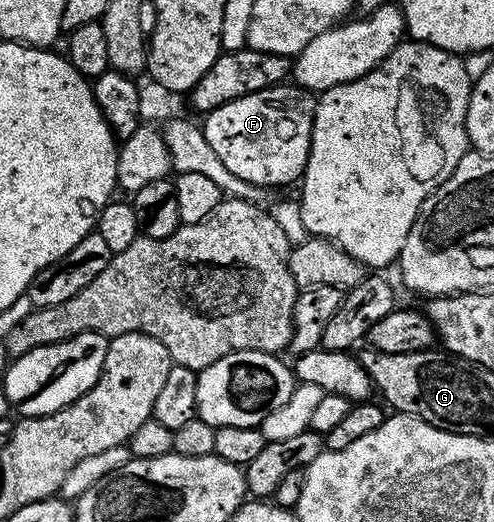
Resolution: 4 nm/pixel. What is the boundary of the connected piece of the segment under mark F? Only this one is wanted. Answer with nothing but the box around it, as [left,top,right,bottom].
[203,82,316,190]

